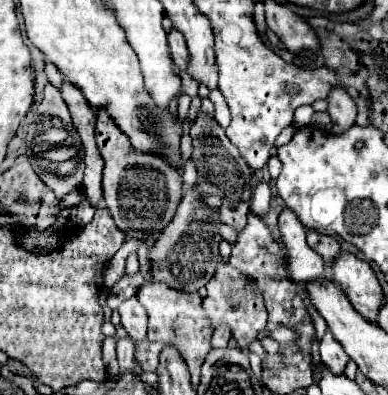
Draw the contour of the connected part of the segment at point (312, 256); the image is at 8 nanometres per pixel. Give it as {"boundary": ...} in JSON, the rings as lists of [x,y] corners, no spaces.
{"boundary":[[[291,209],[281,211],[279,233],[287,251],[287,271],[297,287],[305,289],[311,279],[325,277],[325,261],[307,245],[305,229]]]}

